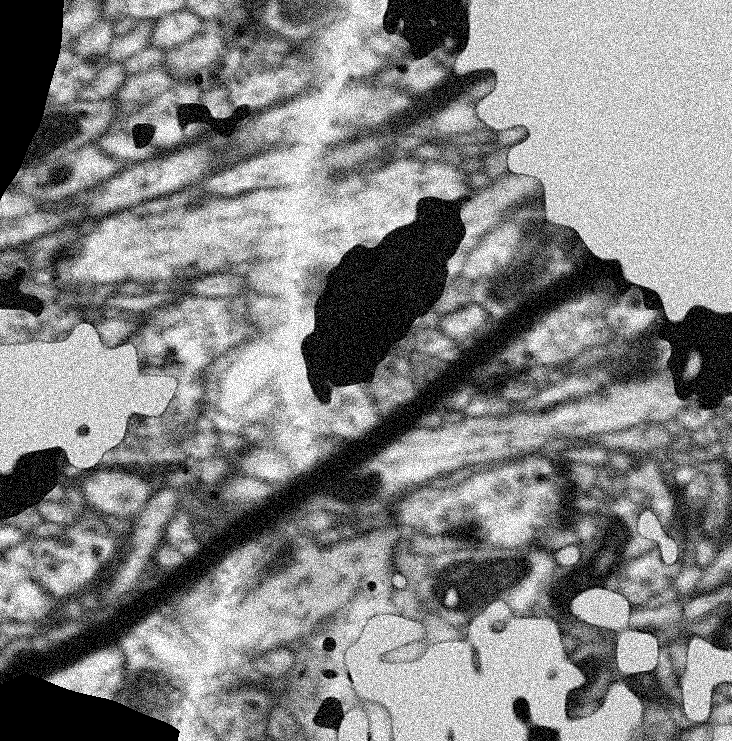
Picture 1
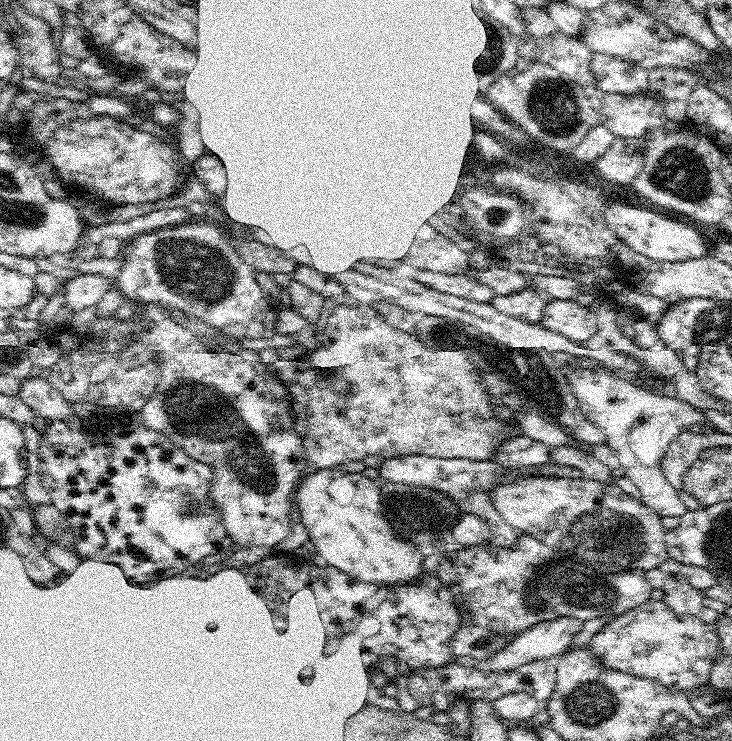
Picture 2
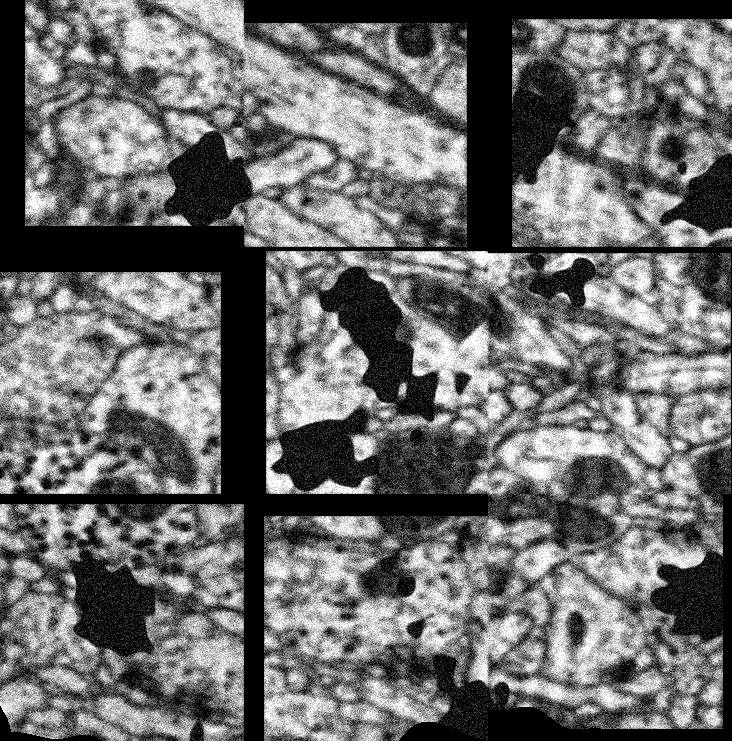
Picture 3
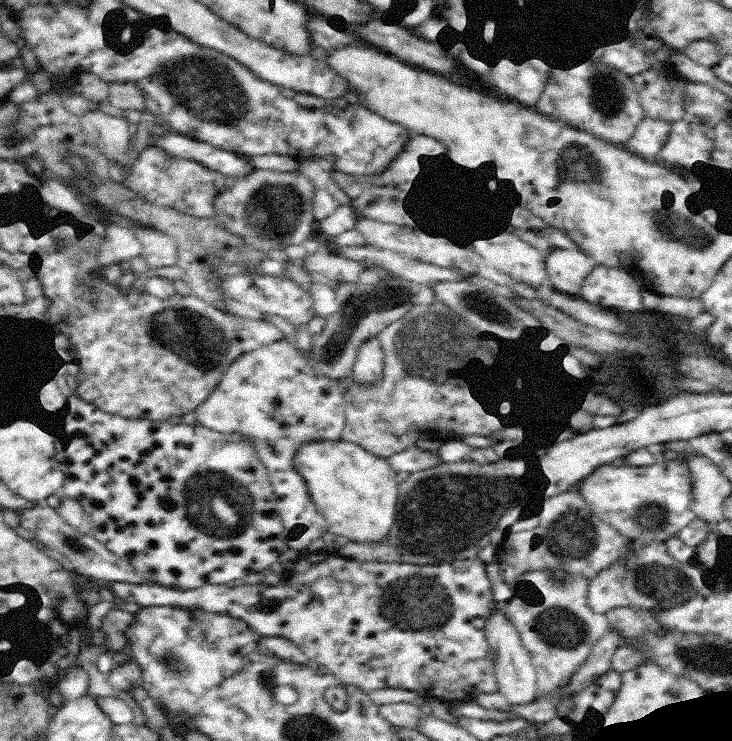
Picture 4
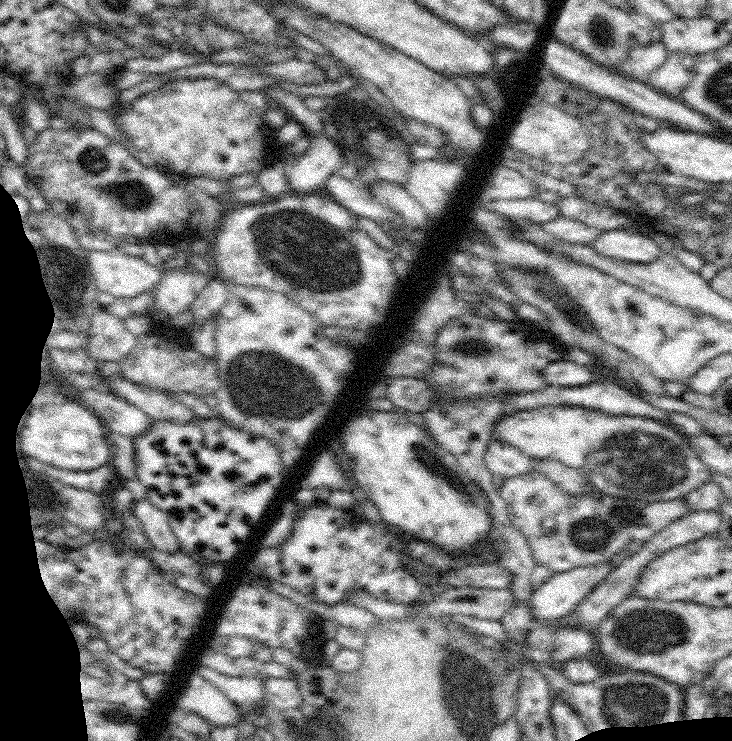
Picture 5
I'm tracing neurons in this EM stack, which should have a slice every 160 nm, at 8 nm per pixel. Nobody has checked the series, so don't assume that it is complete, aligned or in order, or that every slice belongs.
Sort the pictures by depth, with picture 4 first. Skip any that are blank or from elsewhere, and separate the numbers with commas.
4, 3, 2, 5, 1

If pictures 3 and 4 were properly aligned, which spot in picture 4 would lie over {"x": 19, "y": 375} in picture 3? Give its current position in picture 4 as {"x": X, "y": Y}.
{"x": 116, "y": 373}

